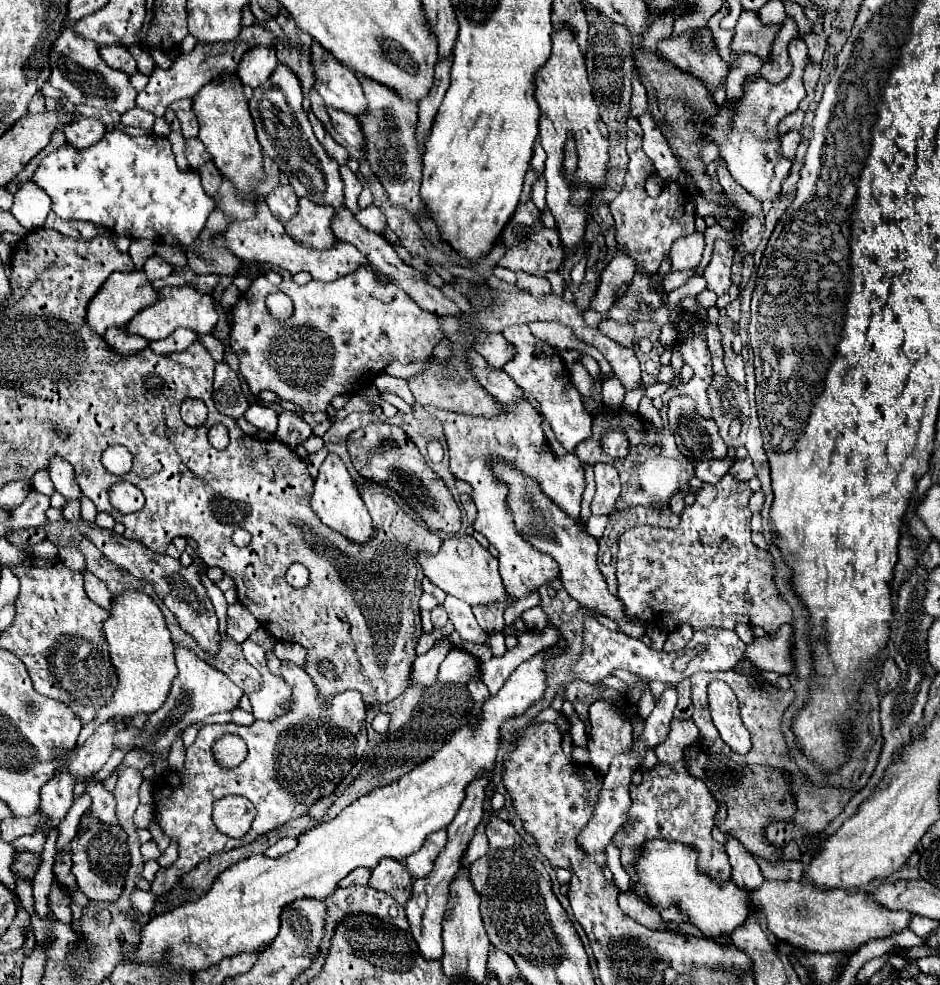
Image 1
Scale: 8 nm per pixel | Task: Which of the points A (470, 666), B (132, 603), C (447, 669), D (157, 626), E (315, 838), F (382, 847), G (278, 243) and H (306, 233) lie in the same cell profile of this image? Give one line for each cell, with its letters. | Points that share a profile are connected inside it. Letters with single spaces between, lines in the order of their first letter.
A C
B D
E F
G
H

